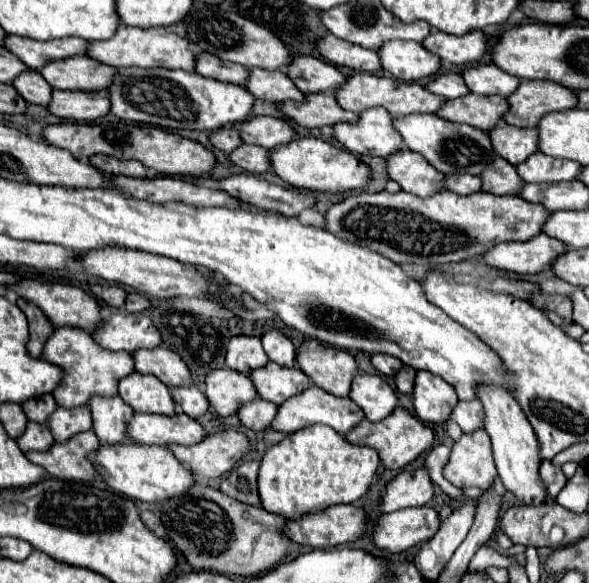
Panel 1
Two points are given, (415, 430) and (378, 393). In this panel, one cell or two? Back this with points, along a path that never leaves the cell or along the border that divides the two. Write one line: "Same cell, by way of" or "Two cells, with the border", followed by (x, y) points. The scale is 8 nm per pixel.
Two cells, with the border (365, 419), (371, 422), (380, 422), (388, 418), (389, 414), (398, 406)

